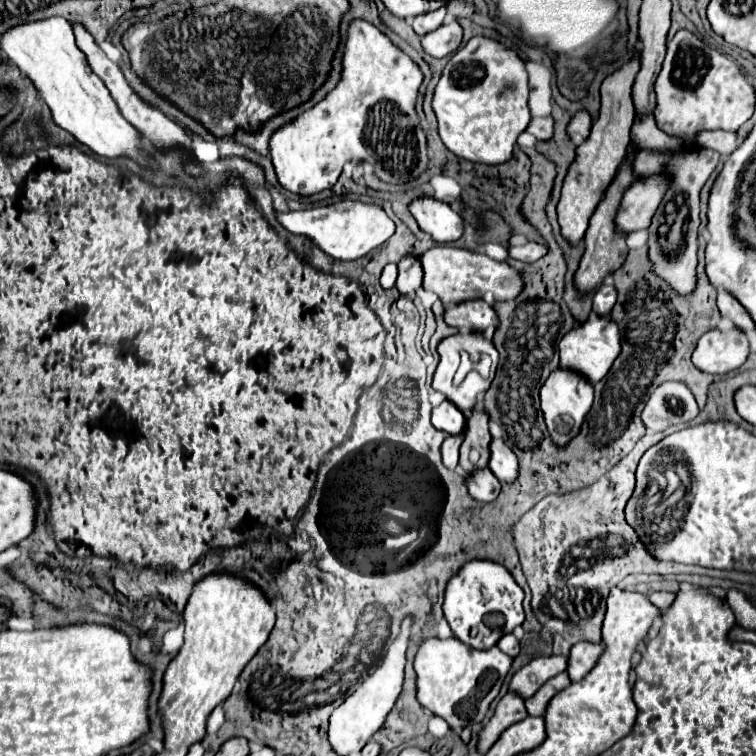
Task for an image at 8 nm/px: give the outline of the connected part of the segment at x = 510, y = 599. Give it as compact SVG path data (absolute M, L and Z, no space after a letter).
M472 559L460 567L460 571L446 585L444 617L462 643L474 649L488 649L498 643L498 639L510 633L514 627L522 625L522 589L514 583L514 577L496 561Z

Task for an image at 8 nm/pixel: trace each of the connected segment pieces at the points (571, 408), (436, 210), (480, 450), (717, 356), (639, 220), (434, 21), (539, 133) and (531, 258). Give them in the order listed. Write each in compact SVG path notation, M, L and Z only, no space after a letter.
M558 367L550 373L550 377L540 389L540 403L548 431L552 439L556 439L556 443L564 445L568 443L568 439L572 439L572 435L576 435L576 431L580 431L580 423L584 421L584 415L590 411L592 399L594 399L594 385L588 379L584 379L584 375L580 375L578 371Z
M416 199L410 205L410 213L418 221L420 229L438 243L454 243L464 233L462 217L438 199Z
M474 409L472 417L466 421L464 443L460 447L460 469L464 475L468 475L472 469L488 465L488 443L492 439L488 431L488 419L490 415L484 409Z
M712 329L698 339L692 361L706 373L730 373L746 361L748 353L748 337L742 329Z
M652 175L632 185L620 199L620 207L616 211L616 231L620 235L630 235L632 231L646 229L660 205L660 199L664 197L664 187L668 187L666 175Z
M440 7L436 11L430 11L430 13L422 13L422 15L416 15L412 19L412 29L424 37L426 33L438 29L442 23L444 23L444 17L446 17L446 7Z
M534 117L526 131L532 133L538 141L552 139L552 117Z
M528 241L526 245L520 245L520 247L510 247L510 251L508 251L508 255L512 259L524 261L524 263L534 263L534 261L542 259L546 253L548 253L546 245L534 243L534 241Z

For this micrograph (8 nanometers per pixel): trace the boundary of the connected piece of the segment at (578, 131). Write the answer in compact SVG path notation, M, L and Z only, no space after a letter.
M578 111L578 113L570 119L570 123L568 123L568 127L566 127L566 133L568 133L570 139L572 139L574 135L580 135L582 141L584 141L584 139L588 139L588 135L590 135L590 127L592 127L592 117L588 115L588 111Z

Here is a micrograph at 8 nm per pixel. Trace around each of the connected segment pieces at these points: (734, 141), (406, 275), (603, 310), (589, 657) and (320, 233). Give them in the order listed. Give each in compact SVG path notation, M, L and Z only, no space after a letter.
M704 131L698 135L698 147L710 147L726 159L738 147L738 135L732 131Z
M406 257L398 265L398 281L396 289L402 295L414 295L416 289L422 285L422 267L416 257Z
M606 279L606 283L594 295L594 313L608 315L612 311L614 303L616 303L616 289L614 289L612 281Z
M586 641L570 647L566 673L568 673L572 683L580 681L596 665L596 659L600 657L600 651L602 651L602 645L594 645L594 643L586 643Z
M340 201L336 205L276 213L278 223L292 235L306 237L314 247L338 261L354 261L380 247L394 233L394 221L378 205L366 205L360 201Z

